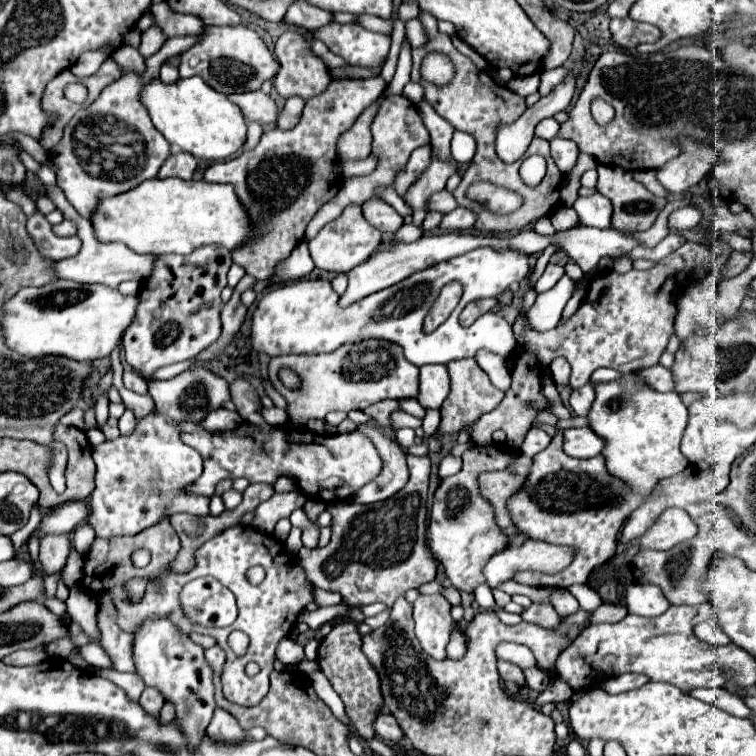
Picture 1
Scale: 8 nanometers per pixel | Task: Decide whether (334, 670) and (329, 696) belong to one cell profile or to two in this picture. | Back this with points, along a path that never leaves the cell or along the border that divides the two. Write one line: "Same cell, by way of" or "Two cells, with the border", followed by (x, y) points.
Two cells, with the border (320, 669), (324, 676), (328, 678), (330, 684), (332, 684), (332, 688), (342, 699), (346, 714), (354, 725), (355, 734)

